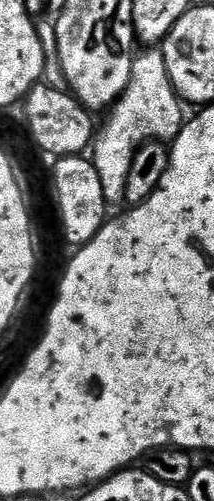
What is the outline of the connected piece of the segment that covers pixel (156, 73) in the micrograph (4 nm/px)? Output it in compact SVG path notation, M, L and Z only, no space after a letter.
M150 46L139 51L132 62L128 86L124 86L118 101L105 113L106 125L97 129L92 145L96 174L100 174L100 186L104 186L106 197L114 202L125 197L128 170L132 170L132 158L140 146L150 140L173 141L184 123L182 108L183 101L168 78L168 66L164 66L161 47Z

